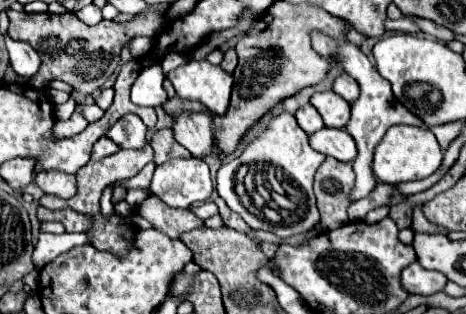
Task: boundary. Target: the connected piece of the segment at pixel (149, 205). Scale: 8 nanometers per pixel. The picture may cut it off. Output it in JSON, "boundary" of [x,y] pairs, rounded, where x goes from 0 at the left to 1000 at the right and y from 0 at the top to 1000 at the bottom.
{"boundary":[[[318,627],[309,653],[300,653],[296,685],[322,704],[330,729],[348,736],[369,761],[382,761],[391,742],[429,729],[438,717],[438,704],[412,678],[403,659],[395,666],[361,659],[356,646],[343,640],[343,627]]]}

